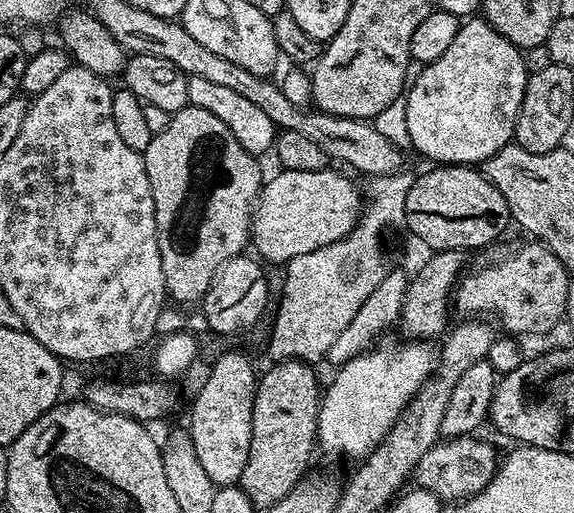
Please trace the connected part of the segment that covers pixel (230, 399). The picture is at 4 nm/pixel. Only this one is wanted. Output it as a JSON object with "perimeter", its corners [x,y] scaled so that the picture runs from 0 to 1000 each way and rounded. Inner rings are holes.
{"perimeter":[[[404,682],[371,710],[369,723],[357,733],[334,784],[334,809],[328,815],[324,838],[334,850],[338,881],[345,881],[352,914],[378,951],[413,945],[422,912],[429,912],[429,897],[436,889],[439,774],[446,768],[448,743],[449,721],[439,715],[437,702]]]}

